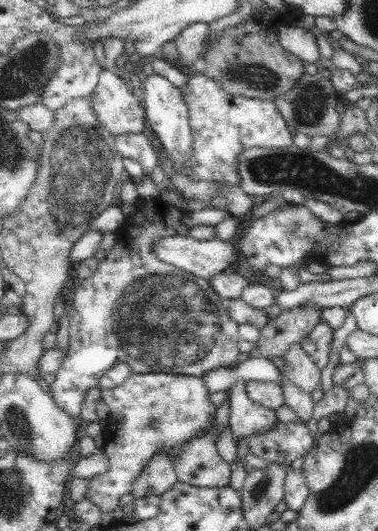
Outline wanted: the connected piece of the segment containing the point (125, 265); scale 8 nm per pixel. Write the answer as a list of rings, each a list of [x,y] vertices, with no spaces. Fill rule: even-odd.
[[[158,199],[144,200],[136,214],[118,230],[119,244],[104,261],[99,261],[96,272],[90,278],[76,280],[68,299],[74,308],[69,327],[69,348],[66,358],[55,372],[48,392],[57,404],[75,422],[80,423],[82,404],[86,394],[98,387],[102,375],[117,362],[124,361],[134,373],[186,373],[200,376],[214,367],[225,367],[238,356],[238,324],[226,313],[222,299],[213,290],[207,279],[198,278],[156,259],[150,248],[154,240],[164,236],[186,236],[188,230],[182,225],[187,211]]]

